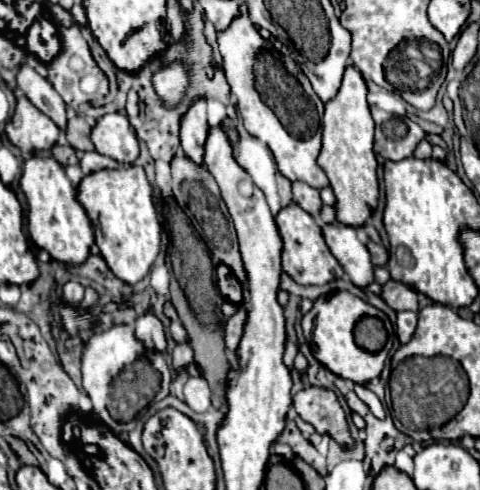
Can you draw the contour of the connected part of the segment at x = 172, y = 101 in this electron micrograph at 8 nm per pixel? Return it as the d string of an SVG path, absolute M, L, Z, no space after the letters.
M173 61L169 65L159 67L159 71L153 73L151 83L163 105L167 109L175 109L187 93L189 69L183 61Z

